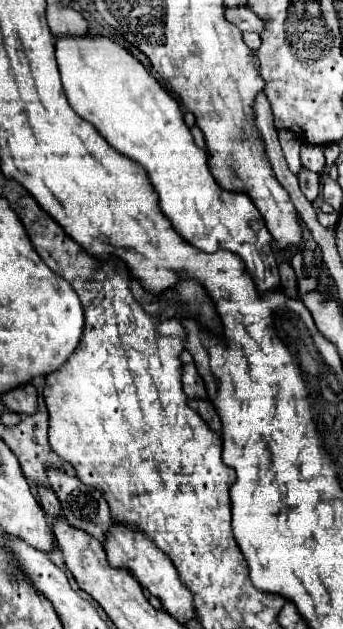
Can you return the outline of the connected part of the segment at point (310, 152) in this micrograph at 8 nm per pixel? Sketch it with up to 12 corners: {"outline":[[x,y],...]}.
{"outline":[[303,142],[301,164],[311,172],[325,168],[319,146]]}

